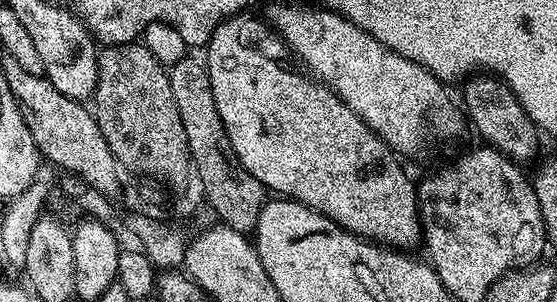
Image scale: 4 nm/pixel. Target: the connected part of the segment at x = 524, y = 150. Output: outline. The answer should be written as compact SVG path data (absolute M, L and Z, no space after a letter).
M480 72L469 77L463 86L462 109L467 121L471 125L473 122L477 132L484 137L481 139L492 149L502 152L517 164L525 164L524 162L530 161L540 146L541 135L538 133L536 125L530 120L530 116L526 116L526 108L522 108L522 104L518 104L518 96L514 96L514 92L510 92L510 88L503 80L488 72Z

